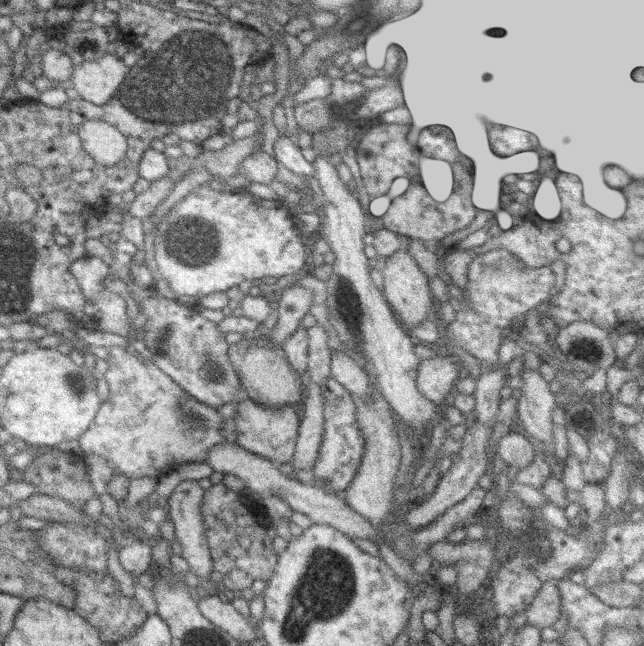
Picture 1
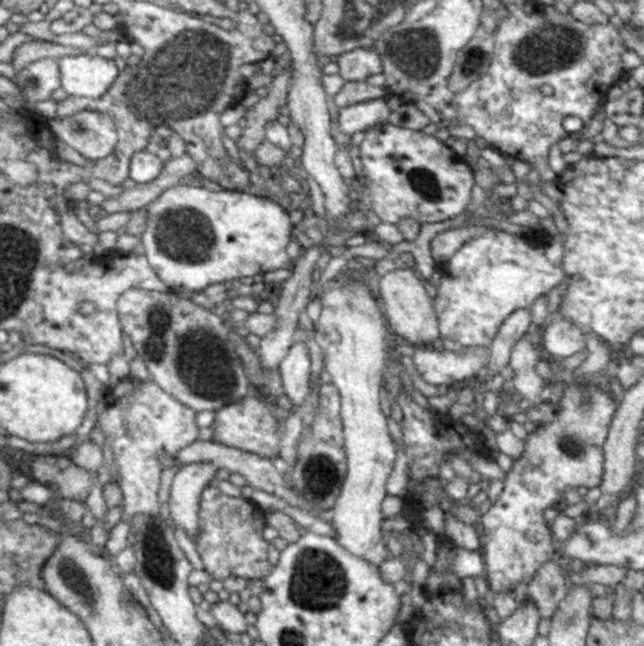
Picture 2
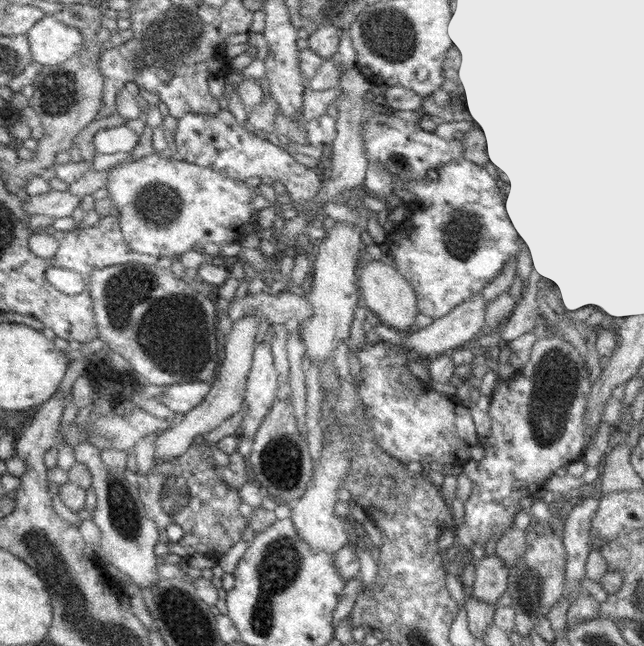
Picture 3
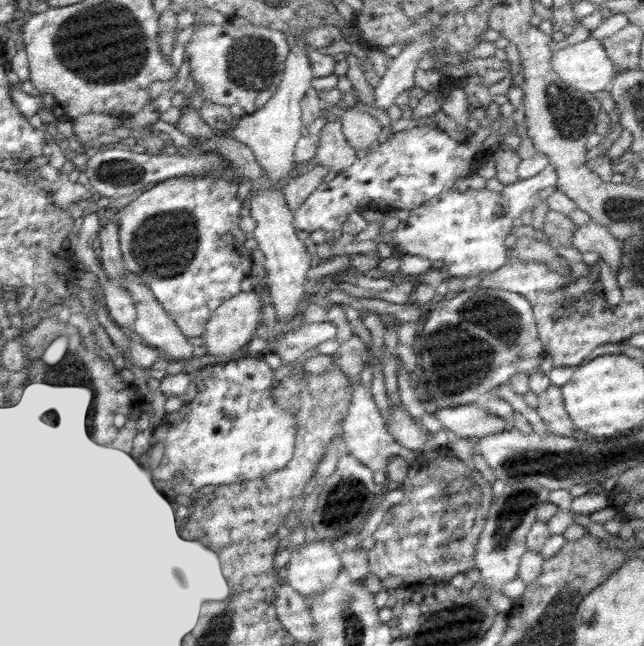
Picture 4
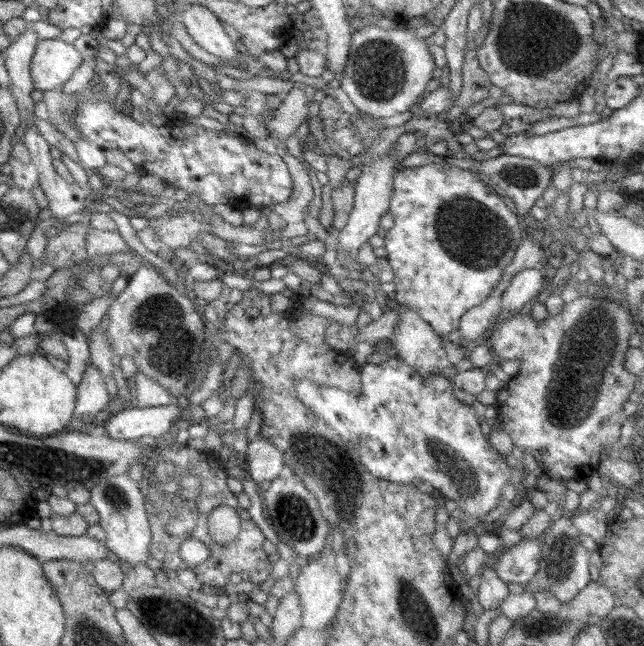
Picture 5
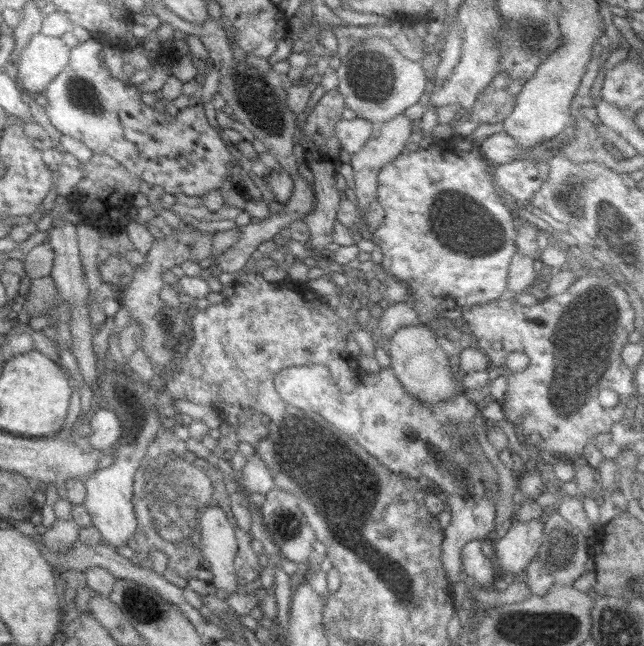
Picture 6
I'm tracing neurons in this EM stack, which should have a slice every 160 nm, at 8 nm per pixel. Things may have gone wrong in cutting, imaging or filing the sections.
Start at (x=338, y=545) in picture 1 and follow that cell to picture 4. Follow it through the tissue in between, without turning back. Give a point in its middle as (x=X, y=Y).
(x=351, y=638)

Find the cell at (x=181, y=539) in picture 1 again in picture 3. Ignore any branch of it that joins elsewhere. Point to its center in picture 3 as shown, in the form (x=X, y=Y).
(x=225, y=398)

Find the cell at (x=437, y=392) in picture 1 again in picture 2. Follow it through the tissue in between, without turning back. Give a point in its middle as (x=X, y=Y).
(x=439, y=368)

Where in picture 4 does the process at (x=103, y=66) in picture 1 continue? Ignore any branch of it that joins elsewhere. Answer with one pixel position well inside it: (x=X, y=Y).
(x=584, y=67)

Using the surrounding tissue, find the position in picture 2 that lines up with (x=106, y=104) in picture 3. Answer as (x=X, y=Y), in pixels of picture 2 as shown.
(x=123, y=132)

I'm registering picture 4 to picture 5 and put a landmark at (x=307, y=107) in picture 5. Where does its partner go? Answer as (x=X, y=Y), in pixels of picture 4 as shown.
(x=336, y=107)

